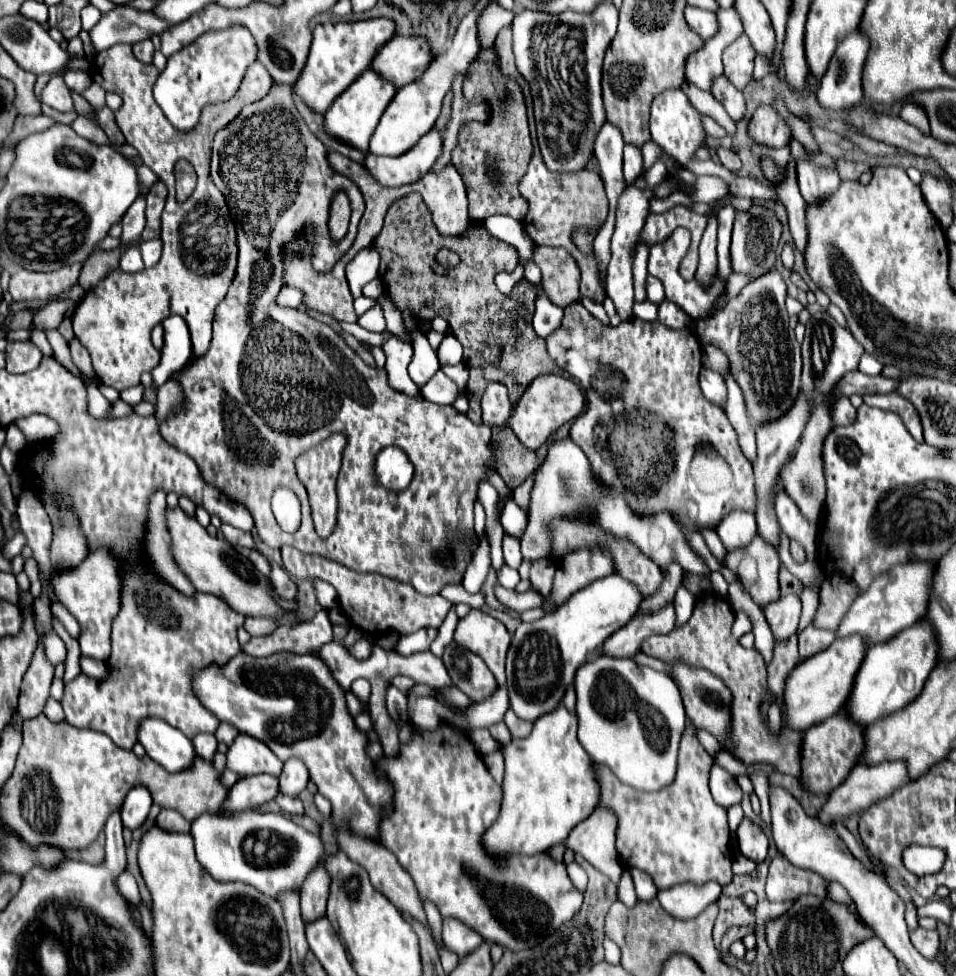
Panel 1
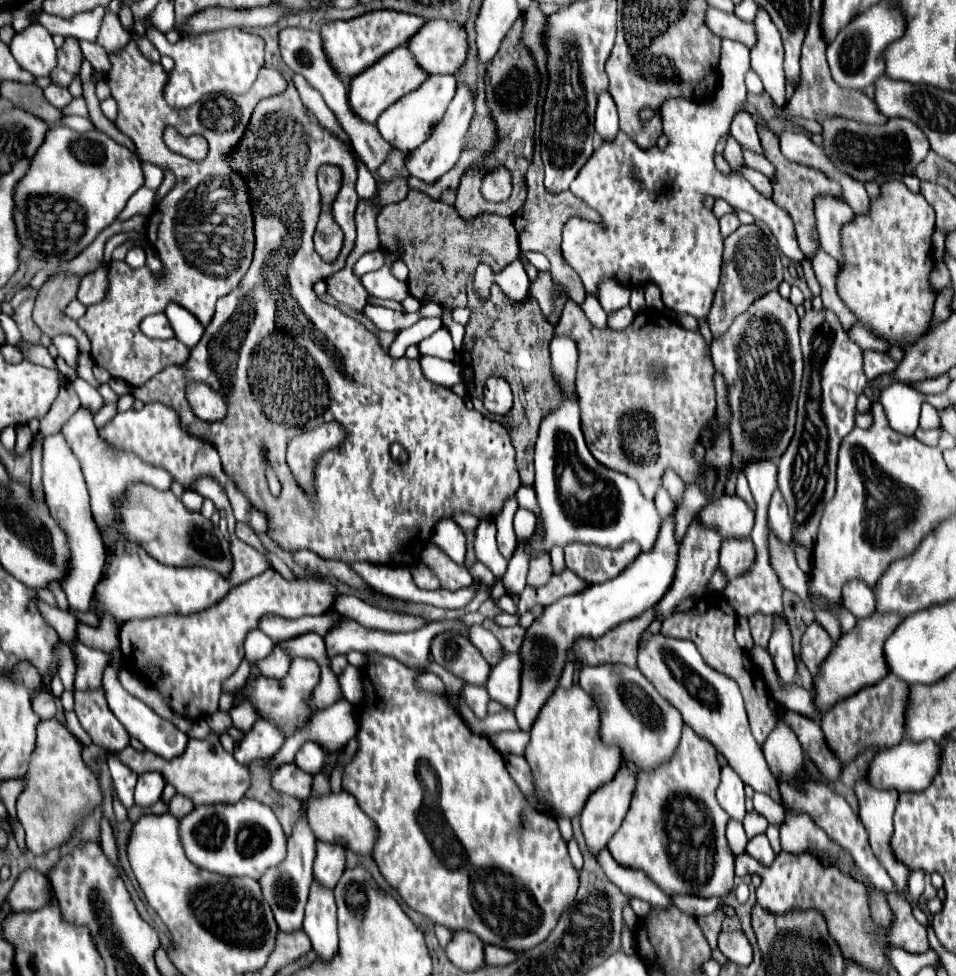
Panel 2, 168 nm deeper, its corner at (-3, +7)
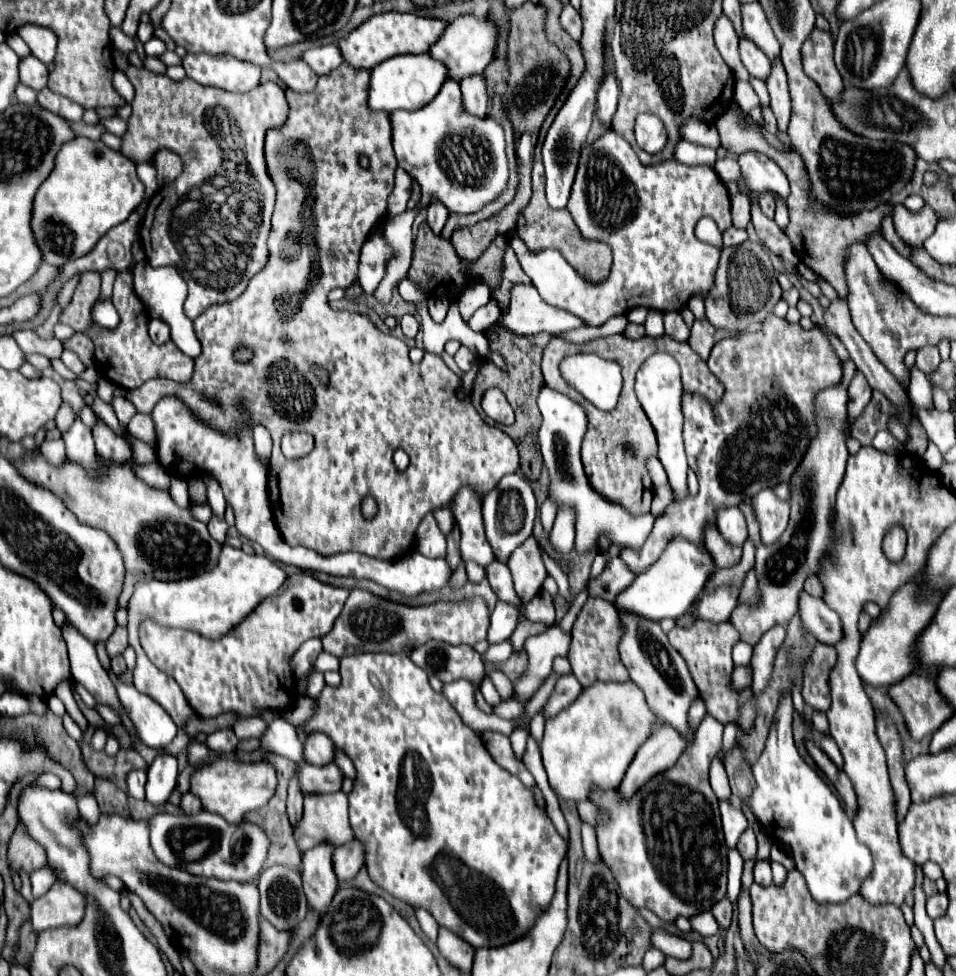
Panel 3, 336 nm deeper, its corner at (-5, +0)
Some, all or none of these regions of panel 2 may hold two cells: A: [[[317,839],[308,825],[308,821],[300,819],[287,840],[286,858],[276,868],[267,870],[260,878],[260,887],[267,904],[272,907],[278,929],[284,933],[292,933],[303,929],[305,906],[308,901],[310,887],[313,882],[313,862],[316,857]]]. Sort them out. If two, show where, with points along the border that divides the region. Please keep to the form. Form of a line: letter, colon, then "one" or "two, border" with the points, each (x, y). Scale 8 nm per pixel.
A: one

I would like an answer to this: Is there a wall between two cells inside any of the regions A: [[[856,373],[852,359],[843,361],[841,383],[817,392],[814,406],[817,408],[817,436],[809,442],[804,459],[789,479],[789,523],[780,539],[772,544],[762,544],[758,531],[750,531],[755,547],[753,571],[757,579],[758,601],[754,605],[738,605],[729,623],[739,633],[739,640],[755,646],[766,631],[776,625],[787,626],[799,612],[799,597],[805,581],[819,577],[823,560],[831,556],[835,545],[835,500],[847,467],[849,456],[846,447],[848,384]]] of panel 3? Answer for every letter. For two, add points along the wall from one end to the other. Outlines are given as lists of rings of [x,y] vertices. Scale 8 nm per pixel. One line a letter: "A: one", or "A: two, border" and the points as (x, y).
A: one

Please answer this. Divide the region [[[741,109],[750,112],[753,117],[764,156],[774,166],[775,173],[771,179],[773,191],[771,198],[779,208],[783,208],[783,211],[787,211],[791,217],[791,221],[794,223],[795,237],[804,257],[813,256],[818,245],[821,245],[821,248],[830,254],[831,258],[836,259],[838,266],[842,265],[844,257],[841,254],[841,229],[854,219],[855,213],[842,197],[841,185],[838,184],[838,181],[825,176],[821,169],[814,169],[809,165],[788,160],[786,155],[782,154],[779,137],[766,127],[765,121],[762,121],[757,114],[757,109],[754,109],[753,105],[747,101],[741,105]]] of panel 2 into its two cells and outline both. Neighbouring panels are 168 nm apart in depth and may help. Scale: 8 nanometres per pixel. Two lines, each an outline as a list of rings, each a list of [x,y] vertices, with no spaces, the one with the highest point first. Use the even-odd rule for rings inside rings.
[[[747,101],[741,105],[741,109],[750,112],[753,117],[755,127],[758,129],[759,140],[762,145],[762,151],[766,159],[774,166],[775,173],[771,179],[773,194],[771,198],[779,208],[787,211],[794,223],[795,237],[798,240],[800,250],[804,257],[810,258],[816,253],[819,245],[819,236],[816,228],[814,201],[818,195],[836,195],[842,197],[841,185],[838,181],[832,180],[822,173],[821,169],[814,169],[809,165],[802,165],[788,160],[786,155],[782,154],[779,137],[774,135],[757,114],[757,109]]]
[[[818,195],[814,207],[819,245],[840,266],[844,263],[841,254],[841,229],[854,219],[855,213],[844,197],[836,195]]]

